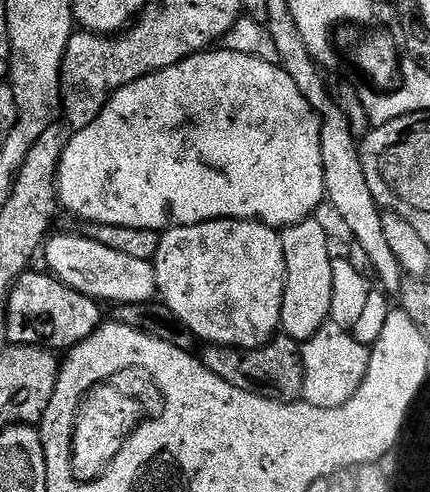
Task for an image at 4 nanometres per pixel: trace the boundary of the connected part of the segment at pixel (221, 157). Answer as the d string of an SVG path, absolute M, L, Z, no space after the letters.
M206 50L199 53L198 56L187 58L183 62L179 62L175 66L171 66L167 70L159 70L150 76L139 78L135 82L131 82L127 86L123 86L117 92L114 92L110 100L105 101L103 110L93 119L90 124L83 130L79 130L73 135L69 145L63 150L61 161L57 167L57 198L62 209L65 208L73 216L78 216L81 220L86 220L90 226L106 224L107 226L123 226L124 228L151 228L154 230L164 230L170 227L171 221L174 225L183 224L202 224L208 220L257 220L261 224L265 224L269 228L284 230L295 226L299 222L310 219L314 215L313 212L320 204L326 203L325 179L323 178L323 146L319 146L319 122L315 110L311 110L311 106L307 102L307 98L299 92L299 86L295 86L295 82L291 82L291 74L287 74L280 63L272 60L264 60L263 58L255 58L251 54L239 54L228 50Z

